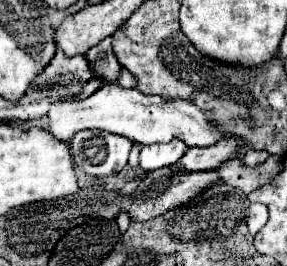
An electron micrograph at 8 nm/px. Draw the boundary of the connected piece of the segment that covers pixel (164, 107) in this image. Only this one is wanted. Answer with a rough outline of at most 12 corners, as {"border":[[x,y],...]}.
{"border":[[103,85],[53,103],[47,131],[103,129],[141,145],[225,135],[187,101]]}

